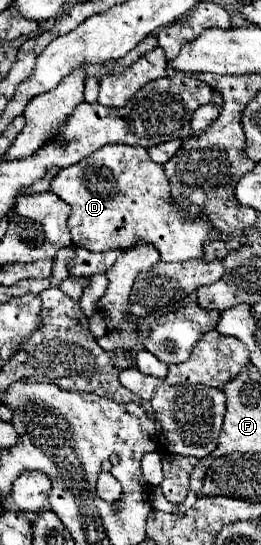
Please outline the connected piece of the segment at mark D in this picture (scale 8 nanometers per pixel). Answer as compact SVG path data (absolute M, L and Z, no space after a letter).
M106 145L80 163L62 169L52 181L50 191L56 193L62 201L72 207L72 215L68 219L68 229L72 233L72 241L78 247L88 251L108 251L114 247L134 247L140 241L154 245L162 257L162 261L188 261L198 259L202 255L204 241L212 239L210 221L202 219L180 219L176 211L168 205L170 185L162 165L150 161L148 151L144 147L128 147L128 145Z

